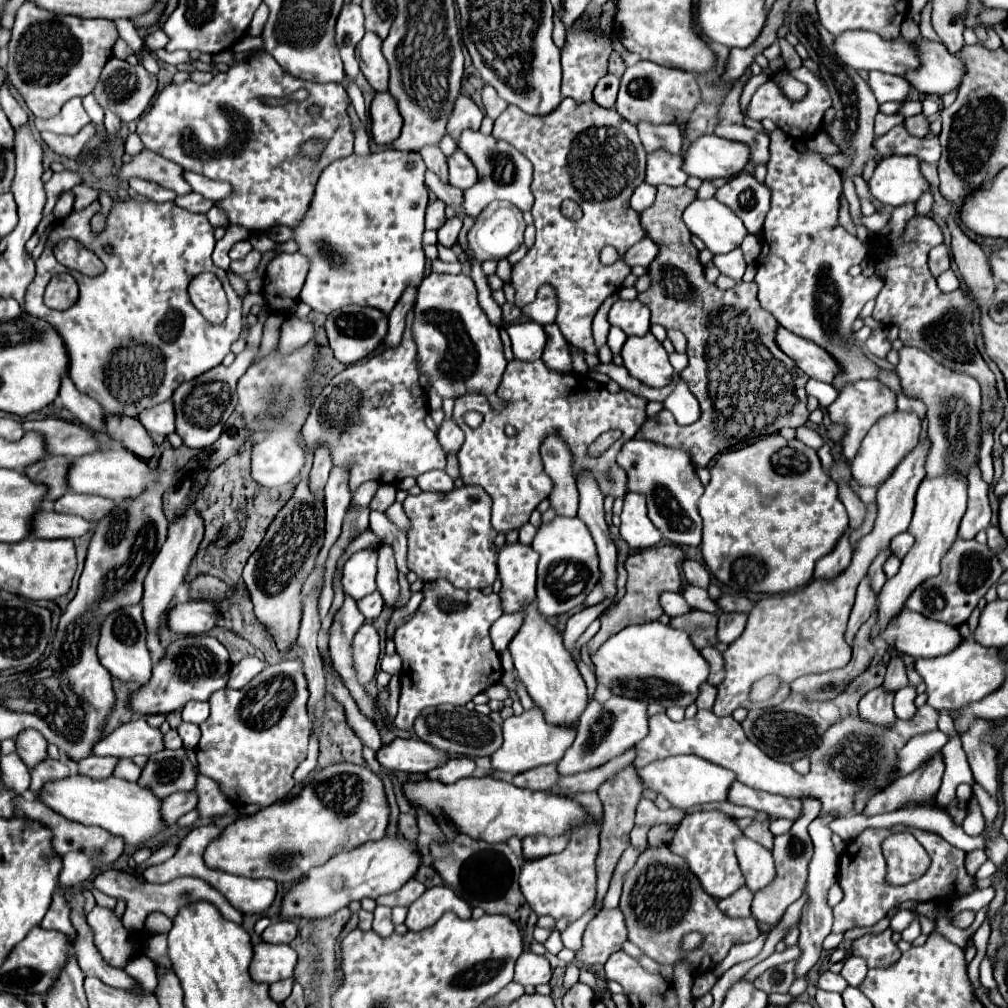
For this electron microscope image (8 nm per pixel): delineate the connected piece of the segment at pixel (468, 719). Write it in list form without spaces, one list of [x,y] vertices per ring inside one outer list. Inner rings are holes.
[[[438,705],[438,707],[424,709],[414,723],[414,731],[424,743],[450,753],[450,757],[456,755],[490,757],[502,745],[500,725],[496,725],[488,715],[482,715],[478,711],[468,711],[466,707],[454,707],[454,705]]]

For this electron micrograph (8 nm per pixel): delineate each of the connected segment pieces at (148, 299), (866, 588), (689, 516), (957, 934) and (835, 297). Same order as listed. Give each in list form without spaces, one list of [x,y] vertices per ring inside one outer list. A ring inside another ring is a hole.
[[[94,201],[86,209],[72,211],[54,223],[54,231],[48,237],[44,253],[36,261],[36,277],[26,289],[24,309],[26,313],[40,317],[58,329],[70,355],[68,377],[74,381],[80,393],[94,397],[102,405],[104,415],[124,415],[124,417],[138,419],[138,413],[142,413],[142,409],[150,409],[154,405],[160,405],[172,399],[172,393],[178,385],[192,381],[194,377],[222,363],[222,359],[230,351],[230,345],[240,337],[240,331],[242,331],[242,297],[238,297],[236,291],[232,289],[226,271],[218,269],[210,259],[214,249],[214,233],[212,233],[214,229],[208,223],[206,215],[196,215],[186,209],[180,209],[172,201],[170,203],[120,201],[108,213],[108,229],[102,233],[94,233],[90,227],[90,221],[98,211],[100,211],[100,203]],[[62,239],[76,239],[86,249],[96,253],[104,261],[106,271],[94,277],[92,279],[94,283],[90,285],[84,285],[86,275],[82,275],[78,303],[66,311],[54,311],[42,303],[44,291],[40,289],[46,289],[46,283],[50,281],[52,275],[66,273],[68,269],[60,265],[54,257],[54,245]],[[102,243],[110,243],[112,253],[104,253]],[[202,271],[214,271],[224,283],[226,295],[230,297],[228,317],[220,325],[208,323],[188,297],[188,283]]]
[[[868,575],[860,581],[858,589],[856,589],[856,603],[854,609],[850,613],[850,621],[848,621],[848,629],[846,629],[846,641],[852,645],[856,631],[860,629],[860,625],[870,617],[872,609],[876,605],[876,593],[870,589],[870,579]]]
[[[630,439],[618,453],[616,463],[628,475],[628,491],[646,495],[648,517],[668,541],[674,545],[700,545],[702,517],[698,513],[698,499],[702,497],[704,487],[696,475],[696,469],[690,465],[686,451],[654,445],[652,441]]]
[[[988,907],[980,909],[980,911],[976,913],[973,924],[967,929],[960,929],[955,927],[951,923],[950,918],[937,918],[935,920],[936,921],[935,930],[941,935],[943,935],[947,940],[953,942],[962,949],[966,949],[969,937],[971,937],[981,926],[981,924],[987,917],[986,915],[987,913],[988,913]],[[982,915],[984,915],[984,917],[982,917]]]
[[[784,131],[770,133],[766,185],[772,191],[772,203],[762,229],[764,245],[756,261],[756,283],[762,309],[770,311],[788,331],[818,343],[842,365],[842,373],[832,383],[842,391],[848,383],[874,379],[878,373],[878,367],[864,355],[864,343],[852,339],[852,323],[866,301],[876,299],[882,279],[848,275],[852,265],[860,265],[868,257],[868,245],[838,223],[842,181],[838,171],[826,163],[826,157],[834,153],[838,147],[824,131],[806,141],[804,153],[792,147],[790,135]]]

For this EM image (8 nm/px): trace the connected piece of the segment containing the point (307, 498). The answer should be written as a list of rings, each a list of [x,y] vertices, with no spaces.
[[[302,479],[290,501],[270,523],[260,547],[244,565],[242,577],[250,591],[254,613],[258,621],[268,625],[280,651],[290,649],[298,635],[302,617],[302,585],[306,583],[306,577],[314,571],[314,561],[322,549],[324,517],[326,507],[322,493],[314,497],[314,493],[310,493],[308,479]]]

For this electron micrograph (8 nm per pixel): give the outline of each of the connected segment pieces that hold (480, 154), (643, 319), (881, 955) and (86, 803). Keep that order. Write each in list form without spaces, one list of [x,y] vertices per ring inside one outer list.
[[[464,131],[458,141],[458,149],[462,149],[476,165],[478,169],[478,183],[464,191],[464,211],[470,217],[478,217],[478,213],[490,205],[490,201],[508,201],[516,205],[520,211],[532,209],[532,193],[530,193],[530,181],[532,181],[532,165],[526,157],[522,157],[520,151],[516,151],[506,141],[498,141],[492,135],[486,137],[480,131]]]
[[[618,299],[608,313],[608,323],[620,327],[626,335],[646,335],[650,331],[650,309],[636,299]]]
[[[892,929],[882,933],[866,933],[852,941],[850,953],[866,959],[870,969],[886,969],[898,961],[902,955],[896,943],[892,941]]]
[[[72,773],[66,779],[46,781],[40,791],[40,801],[70,821],[102,827],[112,835],[124,837],[124,841],[130,845],[142,845],[164,829],[160,817],[160,799],[154,797],[150,789],[118,779],[114,775],[96,781],[86,775]]]

